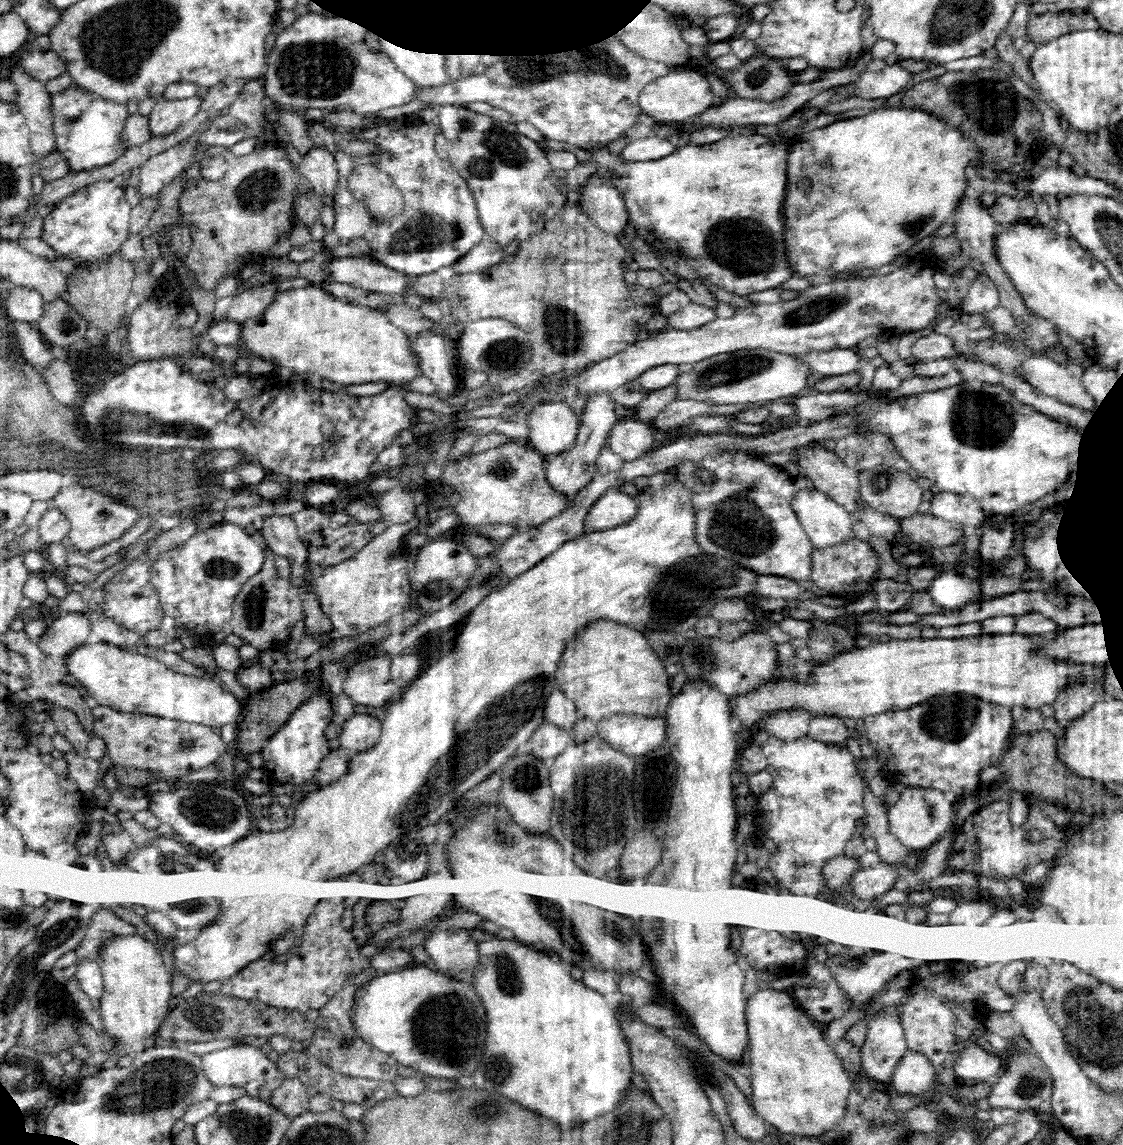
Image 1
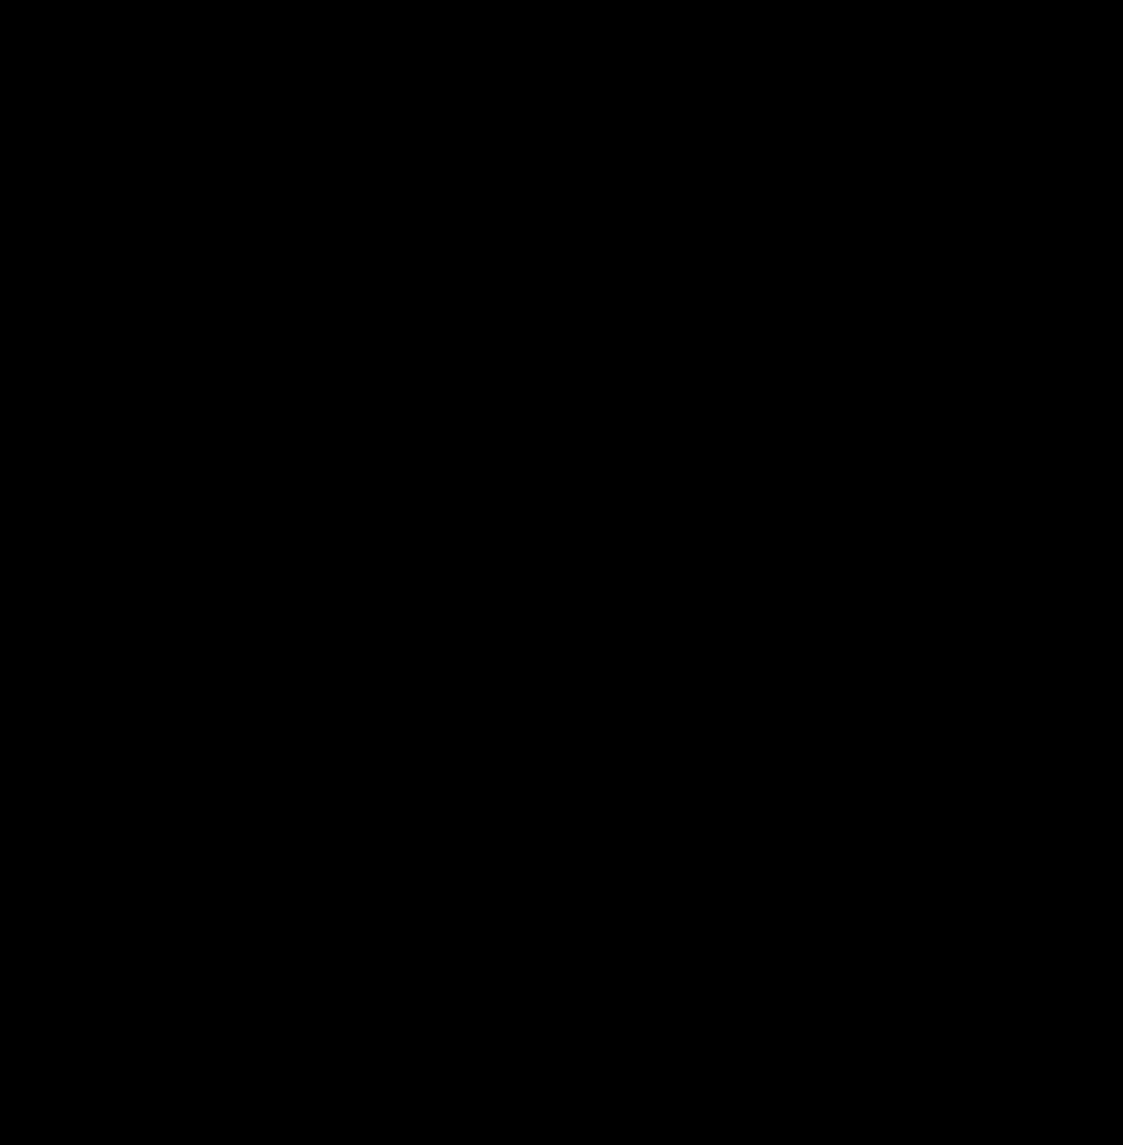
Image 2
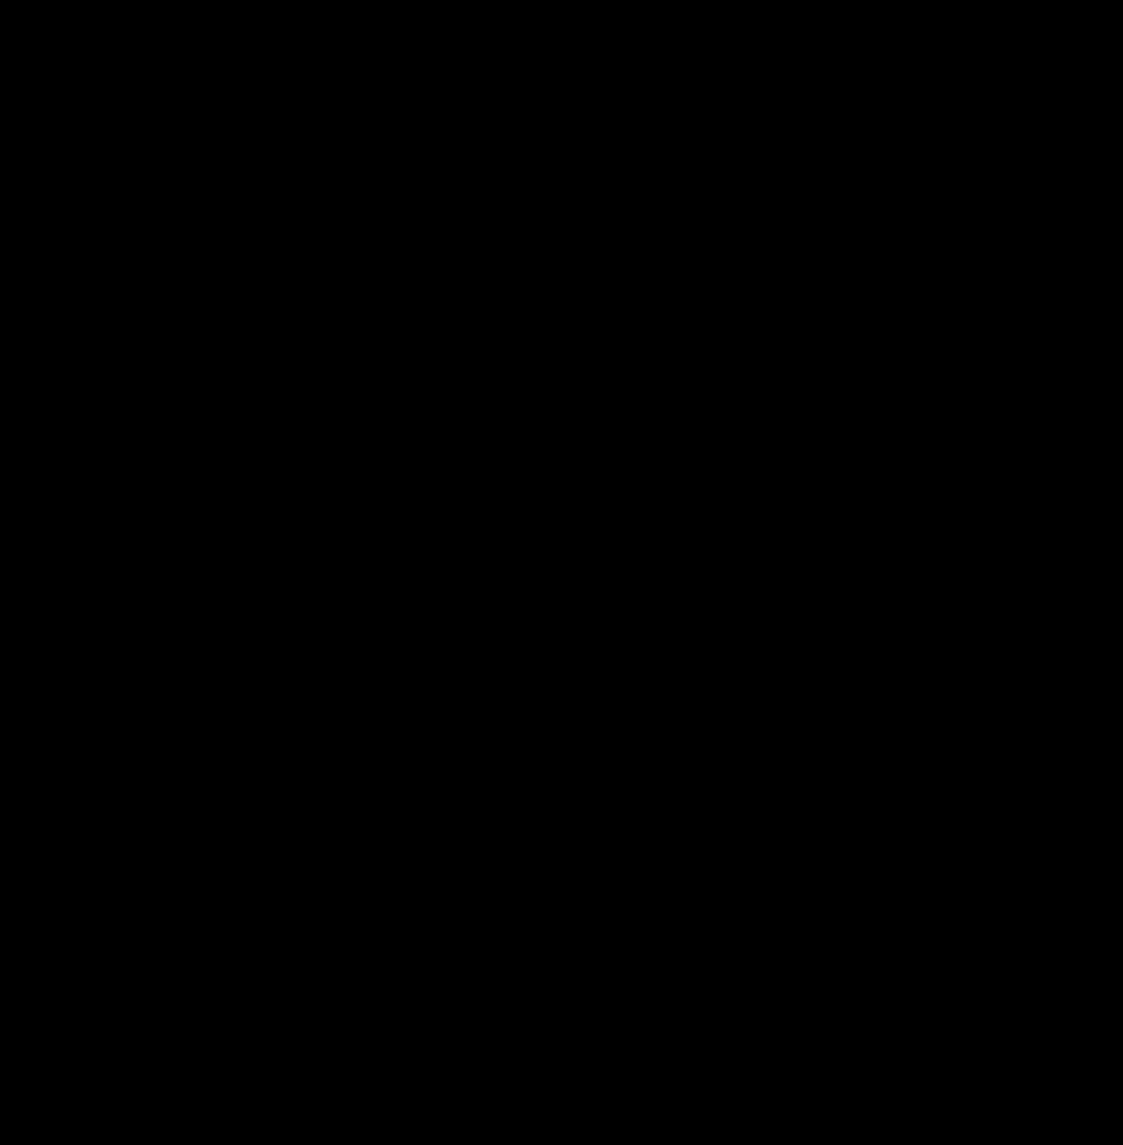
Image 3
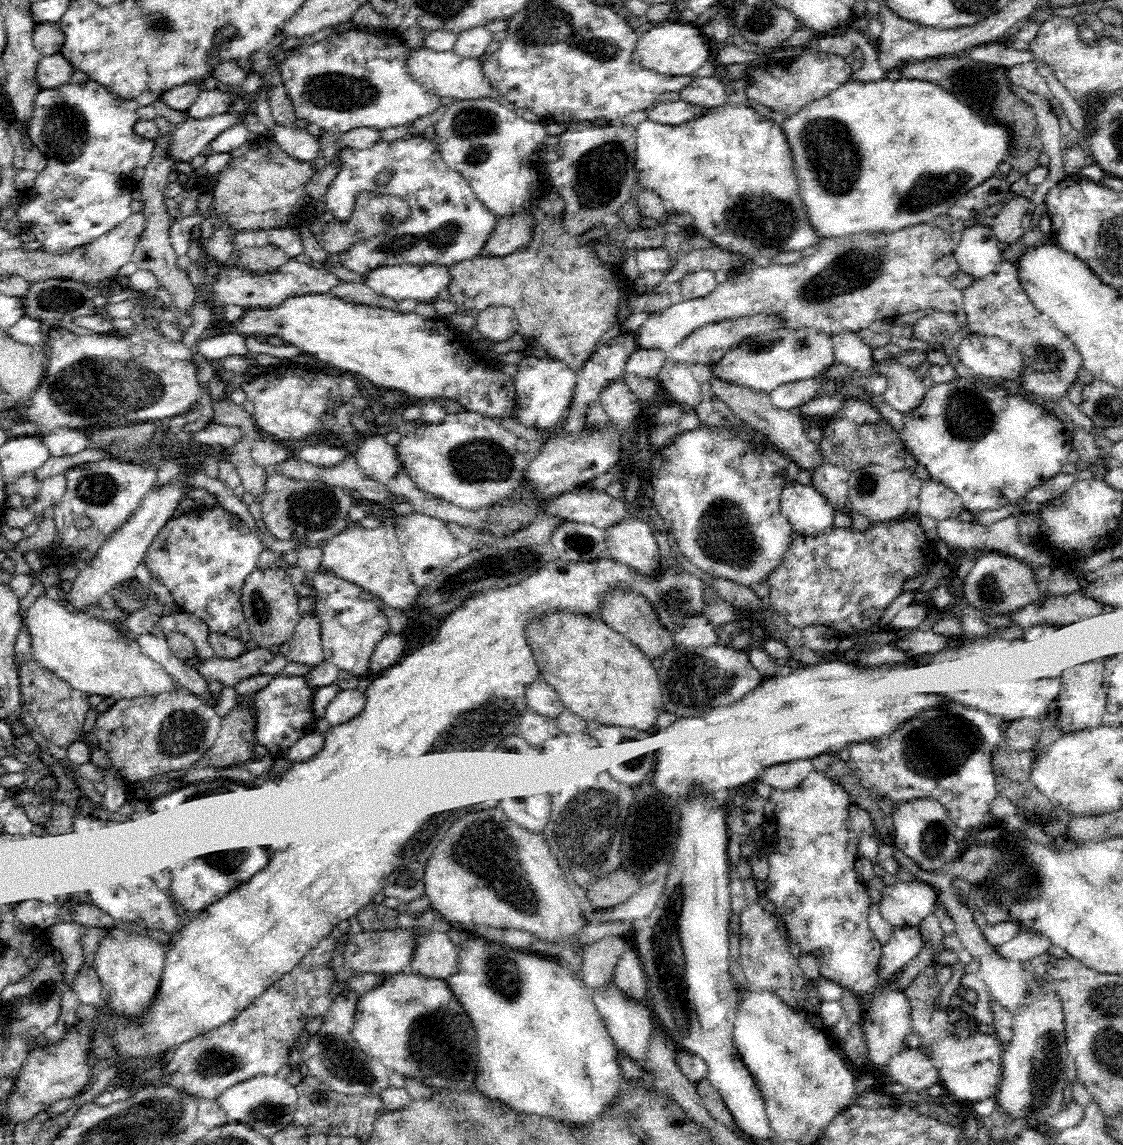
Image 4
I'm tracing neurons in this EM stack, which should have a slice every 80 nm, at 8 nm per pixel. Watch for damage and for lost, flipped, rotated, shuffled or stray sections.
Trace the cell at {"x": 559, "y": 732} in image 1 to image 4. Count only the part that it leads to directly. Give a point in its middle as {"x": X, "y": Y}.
{"x": 535, "y": 729}

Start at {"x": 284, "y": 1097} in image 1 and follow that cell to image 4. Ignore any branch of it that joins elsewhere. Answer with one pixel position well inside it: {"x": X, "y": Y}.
{"x": 290, "y": 1143}

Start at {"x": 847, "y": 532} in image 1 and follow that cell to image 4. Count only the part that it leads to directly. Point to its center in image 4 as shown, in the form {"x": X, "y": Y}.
{"x": 806, "y": 510}

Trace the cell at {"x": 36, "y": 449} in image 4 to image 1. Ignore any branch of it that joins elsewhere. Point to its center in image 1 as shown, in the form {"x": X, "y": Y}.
{"x": 3, "y": 510}

